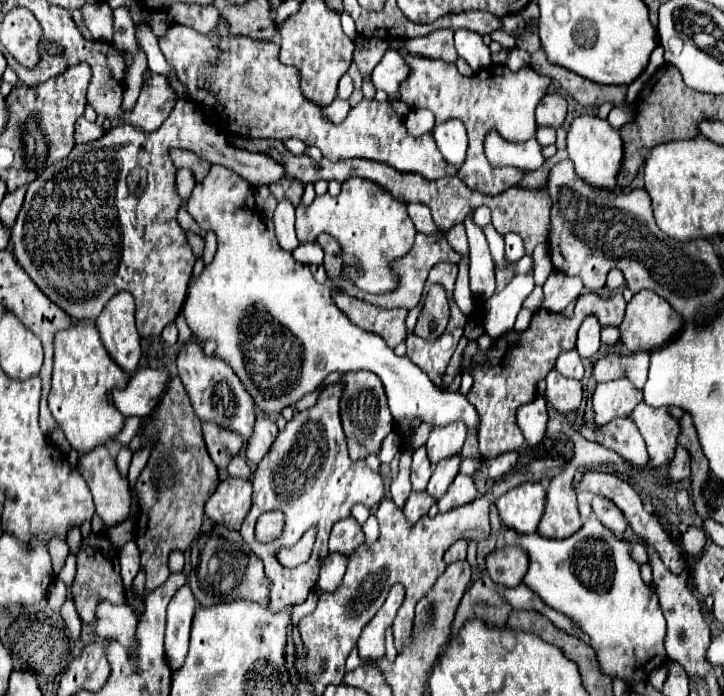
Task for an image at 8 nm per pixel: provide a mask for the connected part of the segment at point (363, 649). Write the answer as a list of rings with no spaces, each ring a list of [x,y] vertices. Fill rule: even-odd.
[[[395,584],[383,604],[383,608],[377,612],[377,616],[371,620],[362,630],[357,648],[363,658],[381,658],[385,654],[385,628],[393,624],[395,614],[403,602],[403,588]]]

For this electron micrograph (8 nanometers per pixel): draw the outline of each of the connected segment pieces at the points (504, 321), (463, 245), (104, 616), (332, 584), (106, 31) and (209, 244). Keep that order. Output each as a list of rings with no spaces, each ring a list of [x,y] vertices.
[[[517,274],[505,290],[495,292],[487,302],[485,302],[485,318],[483,318],[483,328],[485,332],[497,340],[503,334],[513,330],[515,318],[521,310],[523,300],[533,292],[533,274]]]
[[[459,224],[459,232],[457,232],[457,228],[449,230],[449,240],[451,240],[451,244],[457,242],[457,234],[459,234],[459,248],[455,248],[455,250],[461,252],[462,259],[458,265],[459,272],[453,292],[453,300],[460,310],[467,317],[470,317],[474,312],[475,303],[474,296],[469,287],[469,247],[467,236],[465,236],[465,226],[463,226],[463,224]]]
[[[99,602],[95,610],[95,636],[101,638],[101,634],[111,634],[111,638],[117,638],[123,646],[133,648],[135,646],[135,626],[137,616],[133,614],[131,606],[127,604],[109,604]]]
[[[329,554],[319,570],[319,580],[317,580],[317,588],[321,592],[331,592],[339,586],[339,582],[343,580],[345,574],[345,566],[347,566],[347,556],[343,554]]]
[[[105,2],[83,4],[81,16],[83,16],[83,22],[85,22],[87,30],[91,32],[93,40],[117,48],[115,40],[113,40],[113,12]]]
[[[207,232],[207,238],[205,238],[205,254],[203,254],[203,264],[211,264],[213,256],[215,256],[215,234],[213,232]]]

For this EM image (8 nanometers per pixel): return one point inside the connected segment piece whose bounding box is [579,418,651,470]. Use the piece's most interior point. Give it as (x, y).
(620, 435)

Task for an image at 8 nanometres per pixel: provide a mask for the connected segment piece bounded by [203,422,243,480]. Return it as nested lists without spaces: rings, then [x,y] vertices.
[[[205,422],[203,440],[207,444],[207,452],[209,452],[211,460],[215,462],[215,466],[219,470],[219,480],[223,480],[227,476],[227,462],[229,462],[231,454],[237,454],[241,450],[243,438],[233,430]]]

